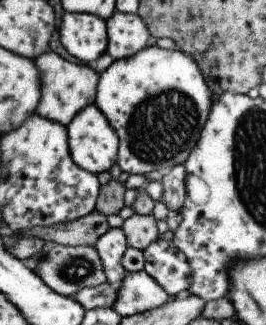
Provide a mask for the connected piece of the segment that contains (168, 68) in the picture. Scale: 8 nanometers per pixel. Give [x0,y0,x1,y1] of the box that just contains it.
[93,45,211,175]

